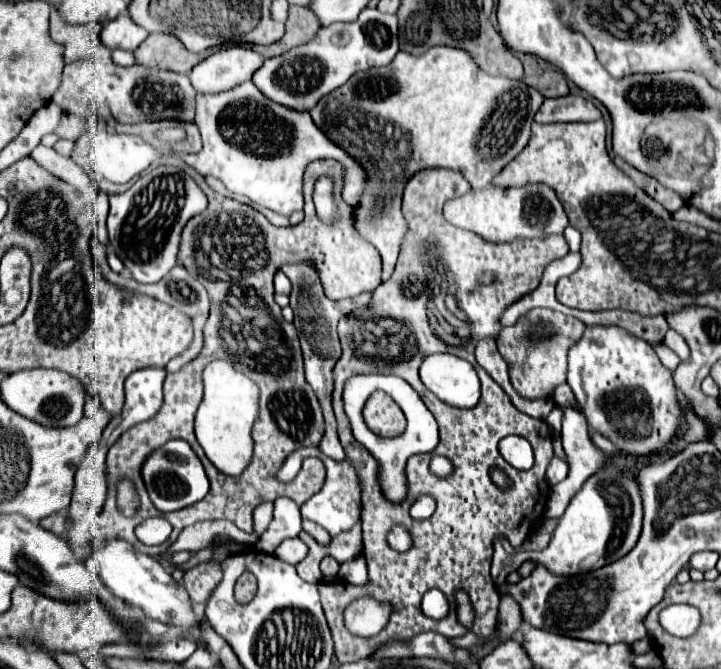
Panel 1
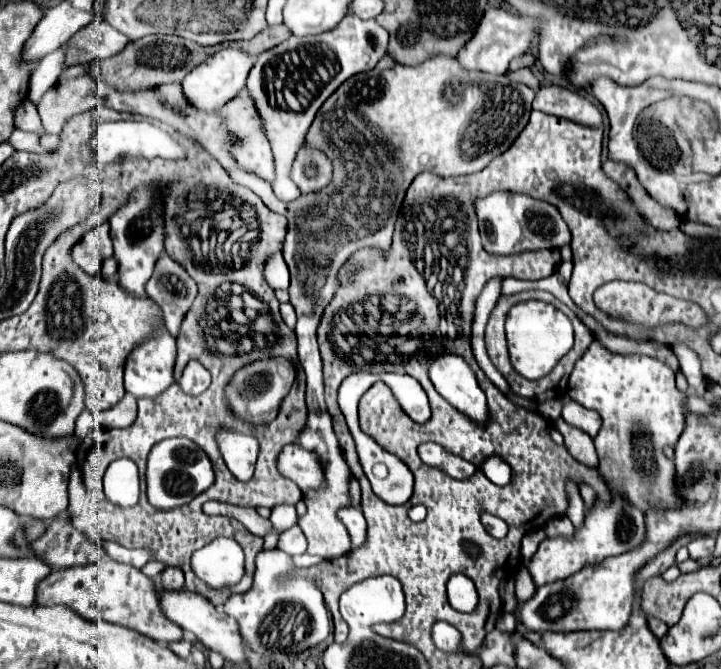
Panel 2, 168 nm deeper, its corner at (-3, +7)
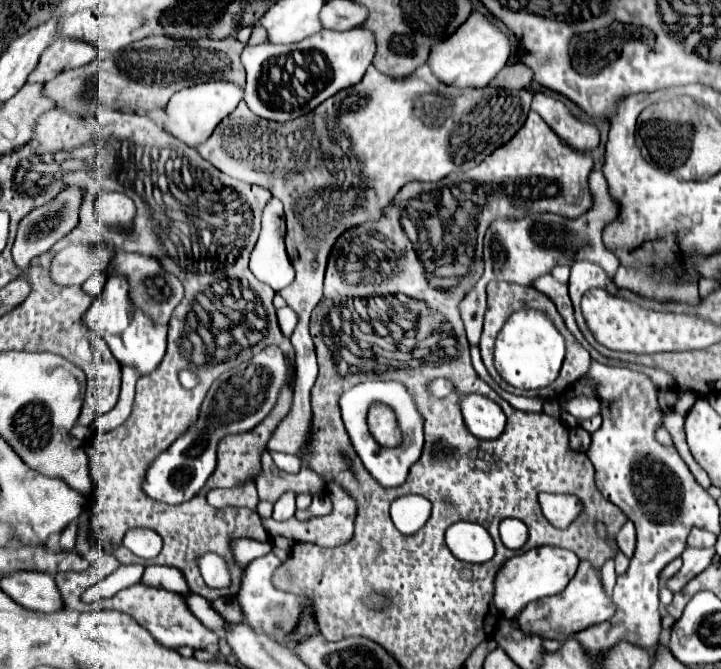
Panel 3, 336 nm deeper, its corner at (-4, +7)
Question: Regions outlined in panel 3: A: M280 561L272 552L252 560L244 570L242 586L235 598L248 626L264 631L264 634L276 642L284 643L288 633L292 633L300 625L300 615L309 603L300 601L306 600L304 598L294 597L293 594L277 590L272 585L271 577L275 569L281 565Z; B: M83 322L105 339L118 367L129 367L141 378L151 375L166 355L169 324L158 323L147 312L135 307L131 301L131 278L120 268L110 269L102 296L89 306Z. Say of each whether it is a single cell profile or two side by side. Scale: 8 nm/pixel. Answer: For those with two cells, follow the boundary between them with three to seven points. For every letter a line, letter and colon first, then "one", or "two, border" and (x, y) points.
A: one
B: one

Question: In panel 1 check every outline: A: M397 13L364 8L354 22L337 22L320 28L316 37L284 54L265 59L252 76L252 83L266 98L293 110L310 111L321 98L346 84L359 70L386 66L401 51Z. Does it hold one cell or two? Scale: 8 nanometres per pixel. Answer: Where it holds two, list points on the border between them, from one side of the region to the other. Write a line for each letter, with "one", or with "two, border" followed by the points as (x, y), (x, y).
A: one

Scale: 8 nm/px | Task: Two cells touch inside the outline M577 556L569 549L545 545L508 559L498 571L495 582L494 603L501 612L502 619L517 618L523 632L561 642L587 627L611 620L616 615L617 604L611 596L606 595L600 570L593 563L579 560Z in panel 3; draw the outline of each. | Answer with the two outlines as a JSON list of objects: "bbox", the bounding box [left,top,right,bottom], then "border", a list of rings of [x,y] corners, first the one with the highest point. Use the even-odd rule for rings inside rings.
[{"bbox":[494,545,578,619],"border":[[[545,545],[508,559],[498,571],[495,582],[494,603],[501,612],[502,619],[517,618],[531,601],[564,591],[578,570],[577,556],[569,549]]]},{"bbox":[517,560,617,642],"border":[[[579,560],[576,574],[569,581],[567,588],[556,595],[540,598],[528,603],[517,616],[518,625],[525,633],[539,635],[539,637],[564,642],[576,632],[580,632],[592,625],[611,620],[617,612],[617,604],[606,595],[602,584],[600,570],[593,563]]]}]

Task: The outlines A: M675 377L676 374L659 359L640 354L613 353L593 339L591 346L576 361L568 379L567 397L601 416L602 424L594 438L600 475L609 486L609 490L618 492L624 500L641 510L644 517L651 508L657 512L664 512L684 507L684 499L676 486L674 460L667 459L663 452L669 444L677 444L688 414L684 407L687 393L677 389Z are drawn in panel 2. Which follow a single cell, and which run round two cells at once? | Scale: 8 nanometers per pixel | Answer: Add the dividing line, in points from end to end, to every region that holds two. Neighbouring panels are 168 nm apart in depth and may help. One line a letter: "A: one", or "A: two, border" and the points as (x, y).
A: one

